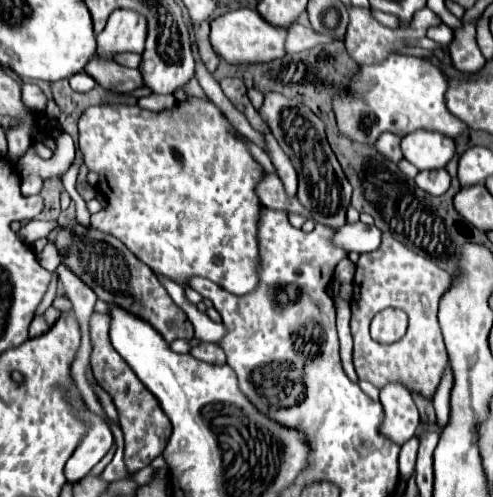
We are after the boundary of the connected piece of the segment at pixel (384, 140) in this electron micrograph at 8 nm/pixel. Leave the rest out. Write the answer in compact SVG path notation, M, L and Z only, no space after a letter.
M383 132L377 140L377 148L379 152L393 160L393 162L399 162L403 158L403 152L401 152L401 136L399 134L393 134L393 132Z

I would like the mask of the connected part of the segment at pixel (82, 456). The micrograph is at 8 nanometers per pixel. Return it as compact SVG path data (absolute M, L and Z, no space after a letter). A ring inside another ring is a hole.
M77 404L79 414L85 416L85 420L91 422L91 430L87 432L85 440L77 446L75 452L66 462L64 474L69 481L69 478L83 478L87 476L87 472L109 452L109 448L113 446L113 434L109 430L109 426L95 416L93 412L83 412L81 404Z

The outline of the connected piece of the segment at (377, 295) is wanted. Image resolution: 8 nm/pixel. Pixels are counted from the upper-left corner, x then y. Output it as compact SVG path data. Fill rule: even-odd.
M383 234L381 248L361 254L353 278L355 292L351 300L351 334L355 340L353 364L359 378L369 380L377 388L385 386L389 380L401 380L411 392L433 398L443 368L447 366L447 352L437 322L437 302L449 284L451 274L439 268L433 260L409 250L391 234ZM385 308L401 308L409 316L407 334L393 344L379 344L369 334L373 316Z

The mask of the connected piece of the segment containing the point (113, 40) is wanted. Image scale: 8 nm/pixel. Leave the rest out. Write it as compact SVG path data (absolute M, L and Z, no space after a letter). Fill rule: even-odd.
M117 10L109 16L107 26L97 34L97 56L113 60L121 52L143 52L145 20L137 12Z

